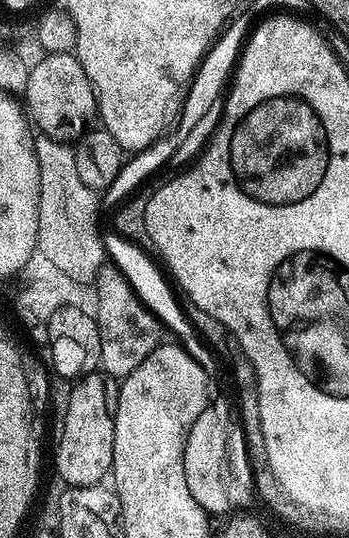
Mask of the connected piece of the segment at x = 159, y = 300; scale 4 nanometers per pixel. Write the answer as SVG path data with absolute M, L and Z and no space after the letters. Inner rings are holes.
M117 232L104 235L104 253L108 256L110 263L115 264L118 269L125 274L125 278L133 286L134 292L141 298L142 302L161 324L171 333L177 336L176 341L189 353L195 362L202 369L207 370L213 366L211 356L197 344L191 328L187 326L187 322L183 320L183 306L178 302L178 295L174 287L170 284L168 277L164 274L162 267L152 258L148 252L141 250L131 240L125 239ZM177 297L177 298L176 298Z

